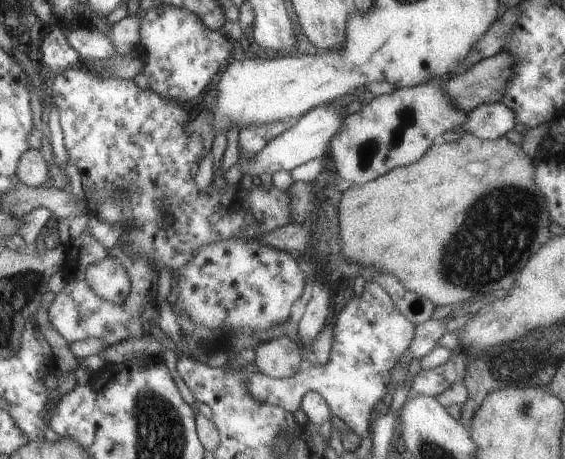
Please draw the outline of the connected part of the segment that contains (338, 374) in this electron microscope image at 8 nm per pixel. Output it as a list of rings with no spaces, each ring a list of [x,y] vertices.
[[[365,282],[360,296],[346,303],[332,328],[332,343],[328,362],[305,364],[295,374],[272,379],[252,372],[246,380],[250,396],[260,404],[278,406],[293,413],[300,407],[306,392],[316,392],[329,408],[330,415],[338,417],[360,439],[368,436],[368,416],[376,402],[384,396],[390,382],[390,370],[410,345],[414,325],[396,309],[391,296],[376,282]]]

